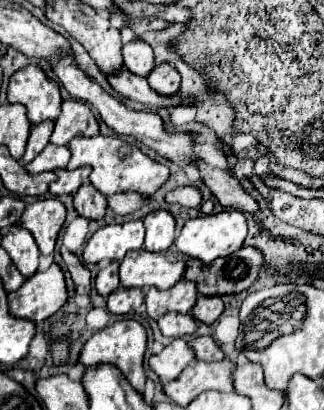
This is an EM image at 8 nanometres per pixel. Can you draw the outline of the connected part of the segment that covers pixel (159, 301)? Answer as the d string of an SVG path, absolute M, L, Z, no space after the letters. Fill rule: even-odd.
M178 281L172 289L168 291L160 291L160 289L148 289L146 291L146 313L150 319L158 321L162 315L176 311L176 313L190 313L190 309L194 307L196 299L198 299L198 291L196 291L196 283L192 281Z

